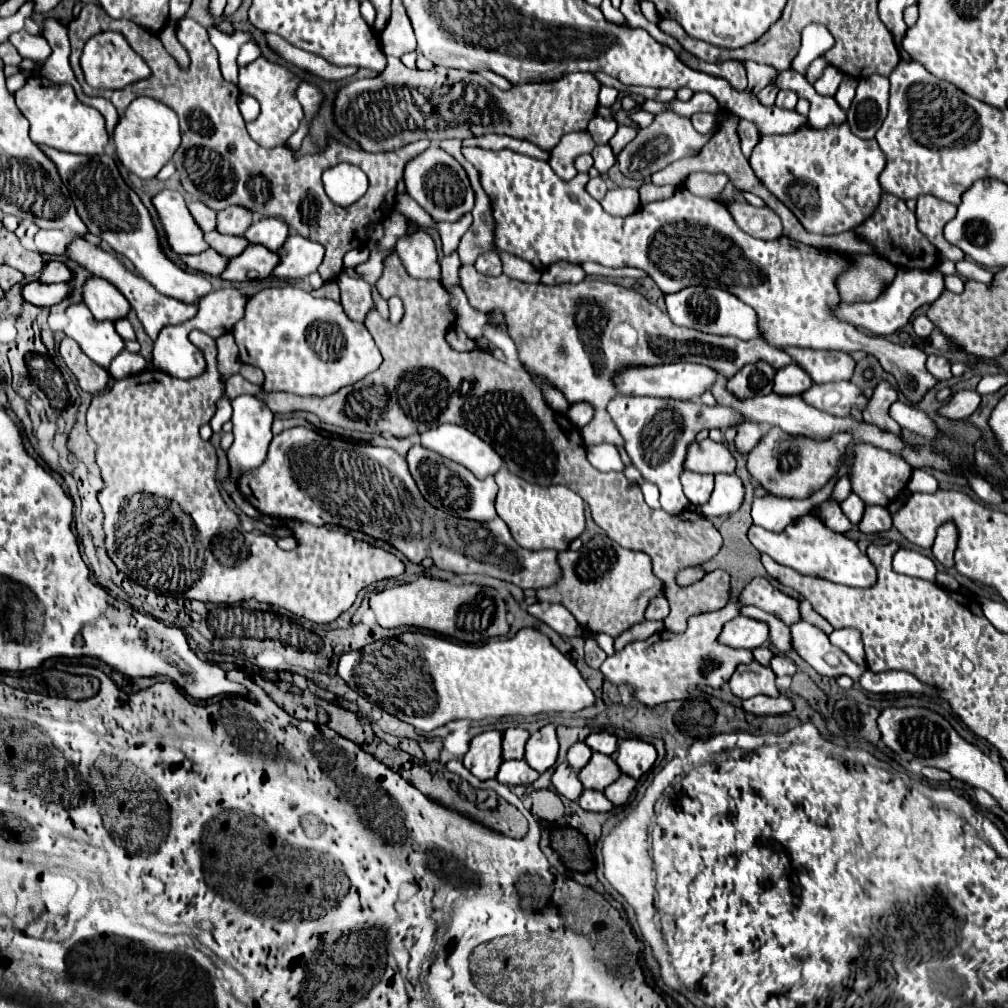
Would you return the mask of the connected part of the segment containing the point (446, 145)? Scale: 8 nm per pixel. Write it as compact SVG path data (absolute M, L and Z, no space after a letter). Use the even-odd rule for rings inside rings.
M446 139L446 141L442 141L442 149L448 151L454 159L460 161L460 165L466 169L468 179L472 183L472 189L476 193L476 205L472 209L474 223L466 231L466 235L462 237L462 241L458 245L460 261L474 265L476 259L482 253L488 253L488 251L494 251L496 249L496 245L494 245L496 221L494 221L494 215L492 215L492 199L482 189L480 175L478 175L476 167L462 155L462 141L458 141L458 139Z

